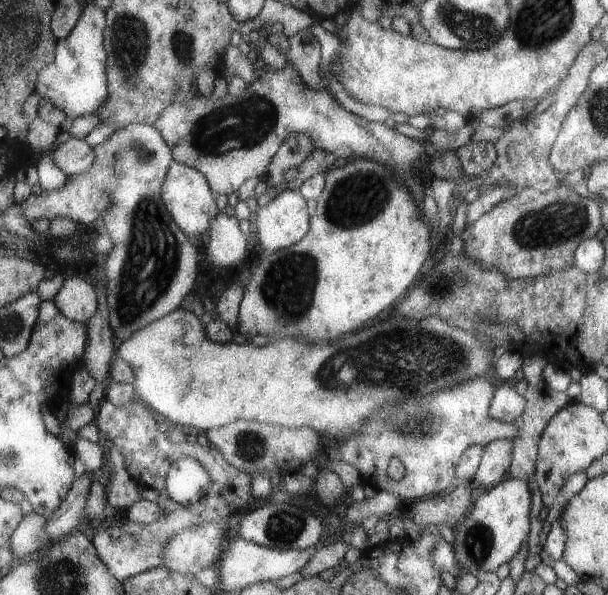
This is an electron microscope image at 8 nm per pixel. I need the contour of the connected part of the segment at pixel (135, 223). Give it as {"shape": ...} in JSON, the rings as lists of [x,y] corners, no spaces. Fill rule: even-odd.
{"shape":[[[131,123],[110,131],[107,139],[95,145],[93,150],[95,160],[87,172],[72,176],[66,186],[59,190],[43,190],[40,195],[30,195],[21,203],[21,208],[27,222],[30,223],[35,223],[39,219],[50,221],[56,216],[67,217],[80,225],[90,224],[97,216],[103,219],[107,235],[113,241],[113,248],[99,263],[106,278],[109,278],[109,318],[116,336],[114,341],[120,345],[139,329],[181,308],[181,302],[195,286],[199,274],[197,268],[203,266],[196,242],[183,232],[162,199],[162,186],[175,160],[174,152],[159,129],[147,123]]]}

